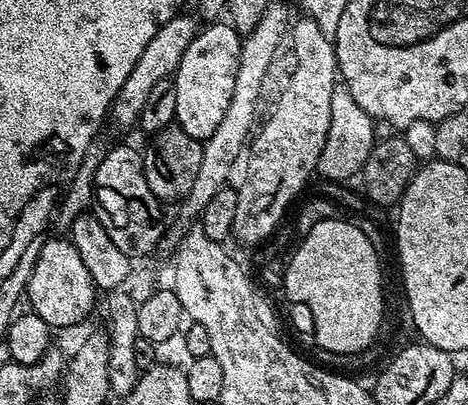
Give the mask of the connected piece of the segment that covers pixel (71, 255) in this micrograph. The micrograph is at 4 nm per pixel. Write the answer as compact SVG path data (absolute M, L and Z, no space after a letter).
M58 237L51 241L43 240L24 294L30 301L32 312L40 315L40 319L44 319L44 323L48 323L51 330L70 329L73 325L80 324L90 312L95 312L94 296L94 280L92 275L88 275L88 267L84 267L73 243L69 239L62 238L61 241Z

